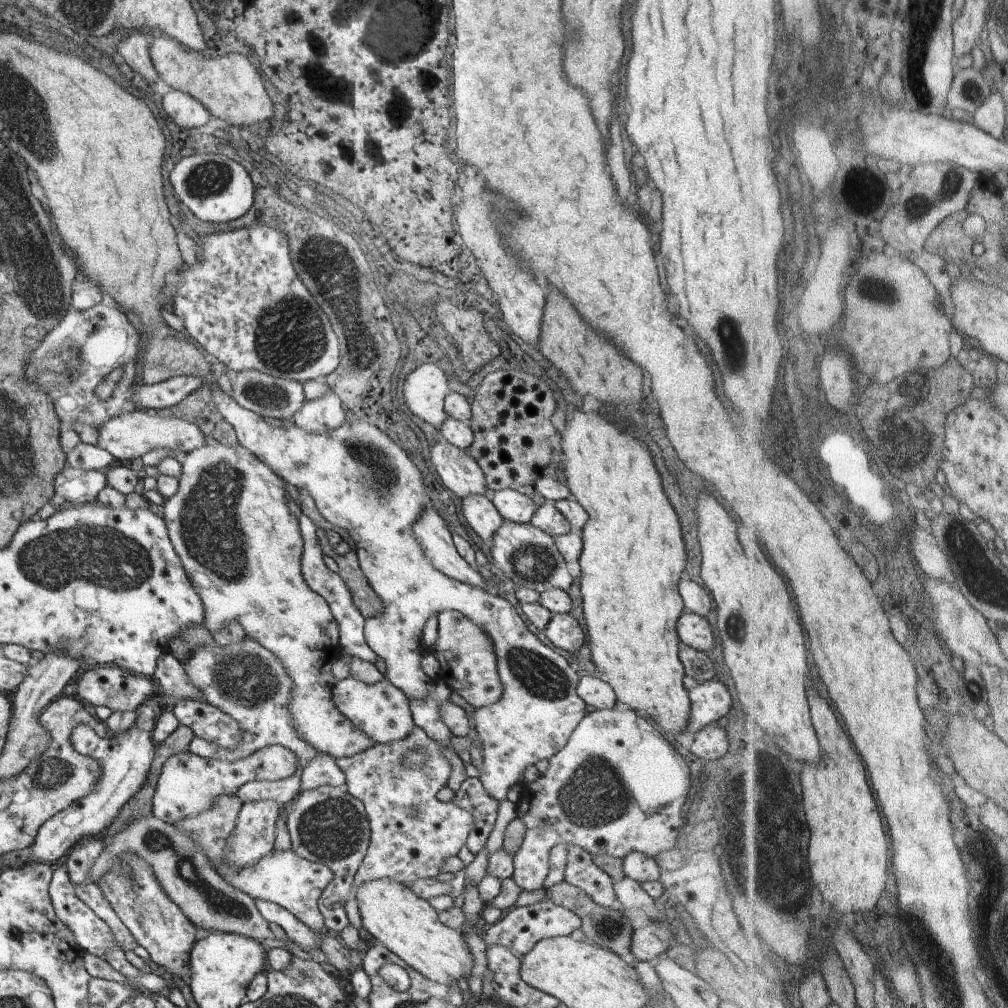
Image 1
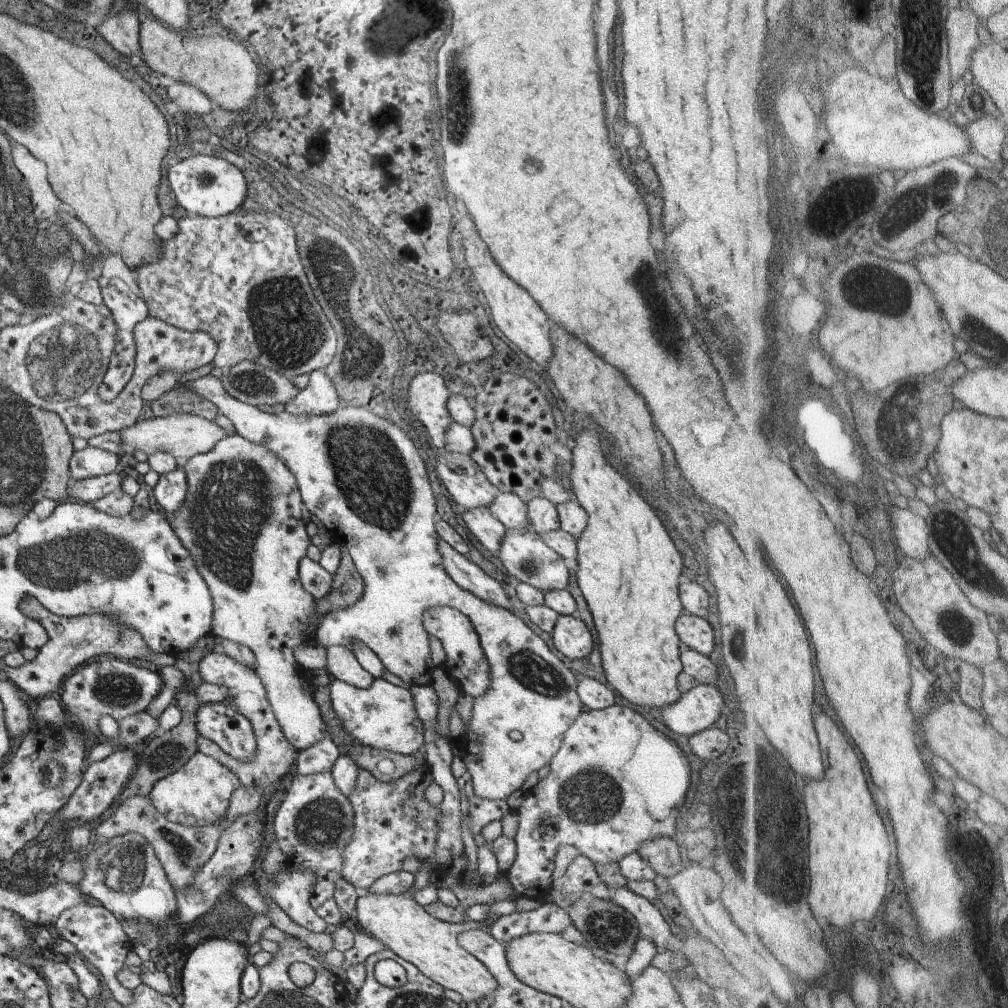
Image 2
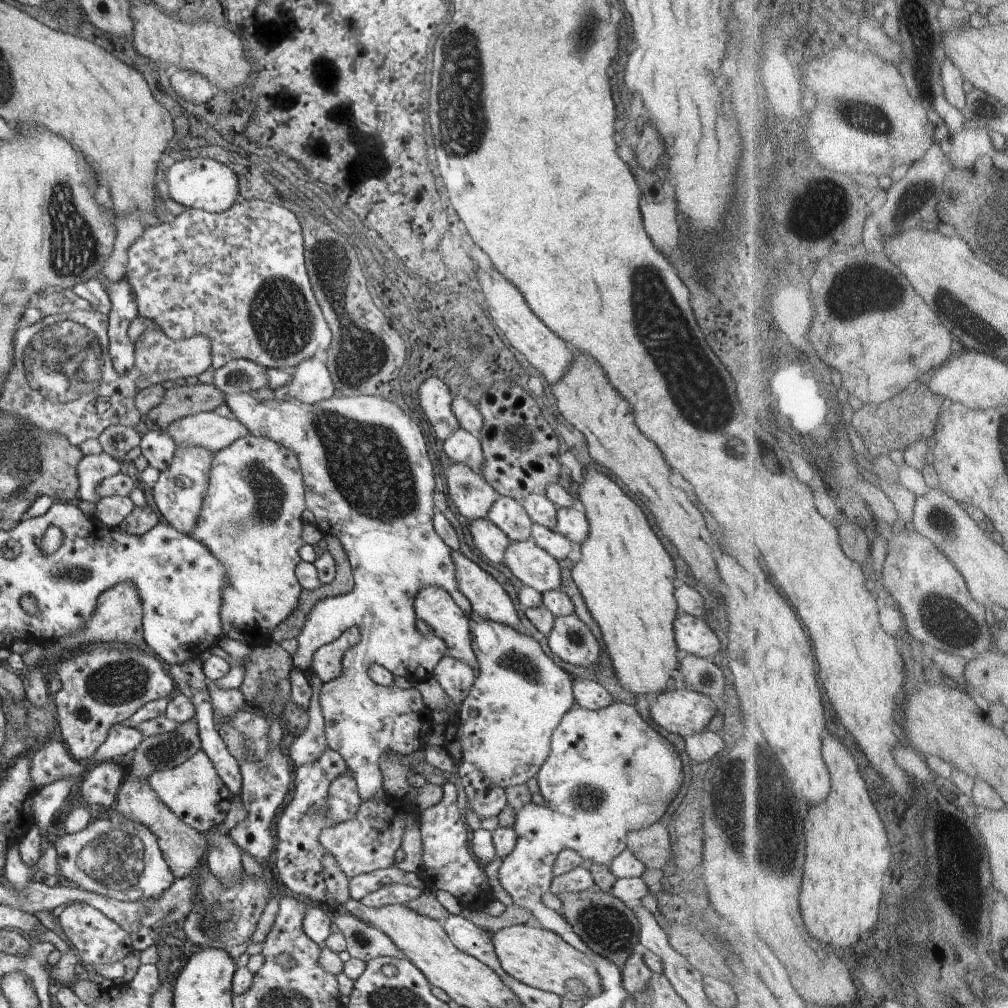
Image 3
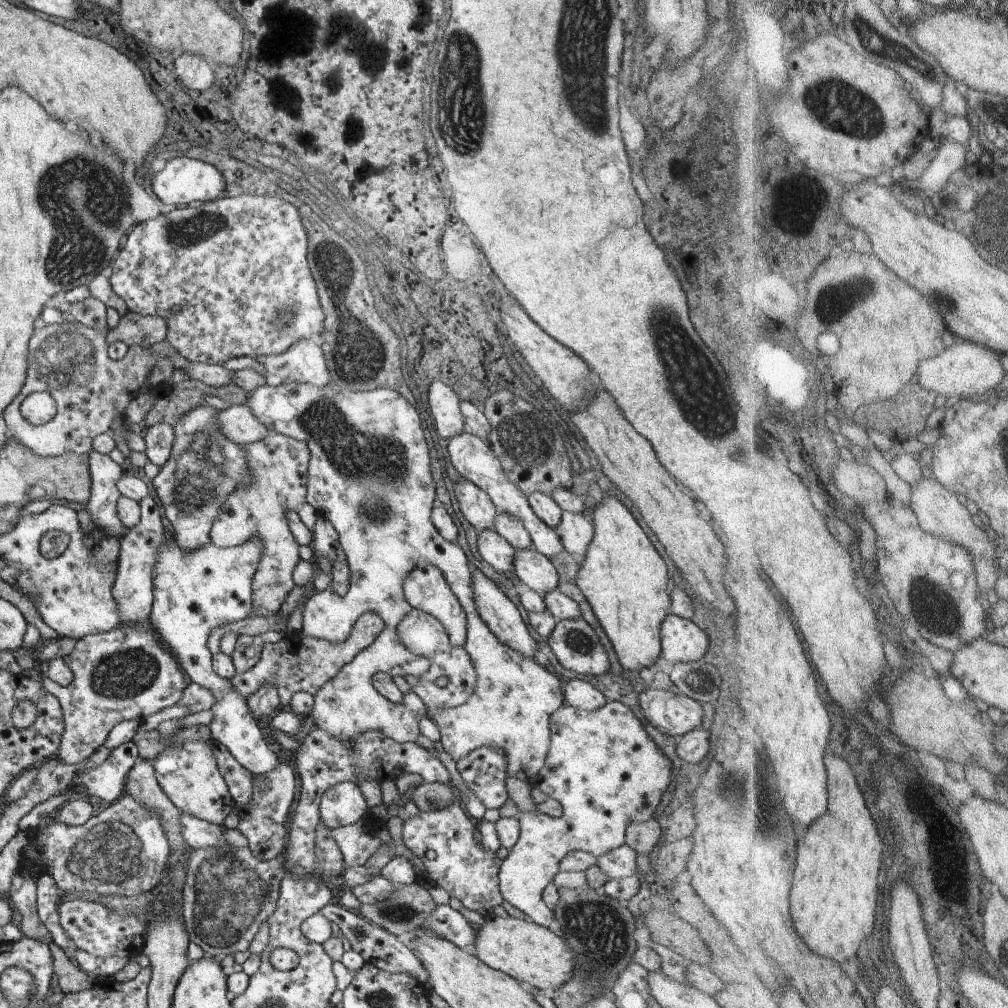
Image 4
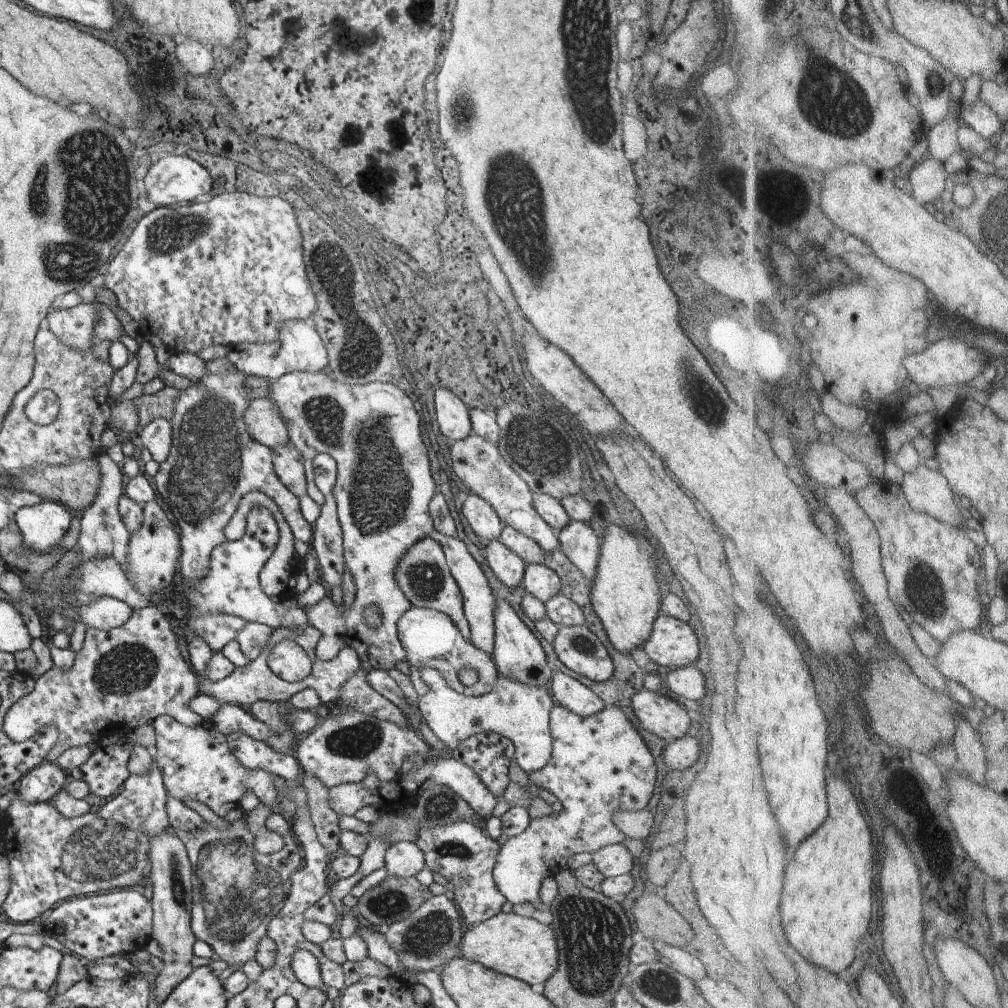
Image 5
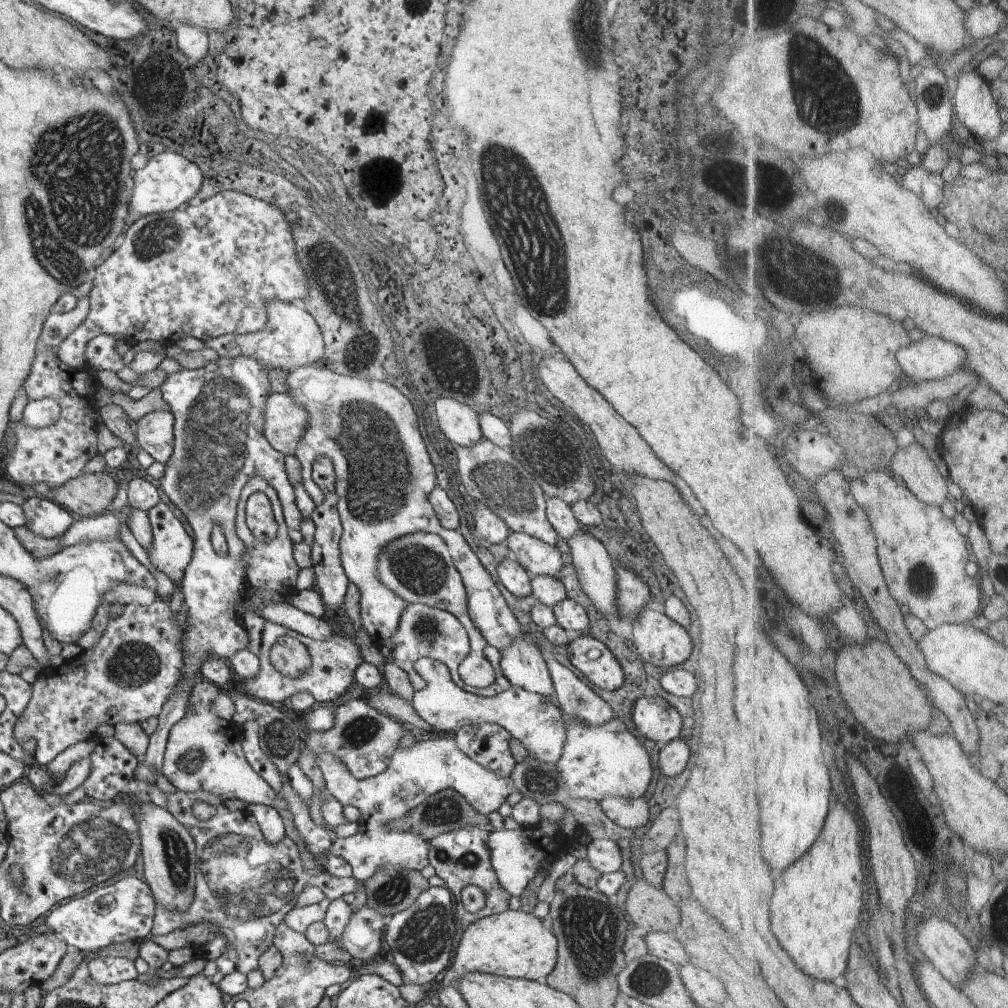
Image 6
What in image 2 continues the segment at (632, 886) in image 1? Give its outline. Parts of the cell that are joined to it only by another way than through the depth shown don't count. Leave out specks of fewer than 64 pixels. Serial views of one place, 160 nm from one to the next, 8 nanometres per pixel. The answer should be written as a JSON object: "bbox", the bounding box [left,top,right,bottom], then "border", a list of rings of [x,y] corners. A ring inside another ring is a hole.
{"bbox":[610,887,670,950],"border":[[[628,887],[610,889],[610,900],[630,911],[637,920],[639,934],[654,941],[658,950],[669,950],[670,928],[658,908],[647,898],[634,894]]]}

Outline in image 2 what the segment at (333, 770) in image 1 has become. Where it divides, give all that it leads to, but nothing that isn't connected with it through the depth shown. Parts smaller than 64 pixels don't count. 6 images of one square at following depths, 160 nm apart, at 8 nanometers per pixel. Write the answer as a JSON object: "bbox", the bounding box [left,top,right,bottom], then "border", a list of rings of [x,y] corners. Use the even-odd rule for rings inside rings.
{"bbox":[296,737,340,776],"border":[[[327,737],[313,746],[300,751],[296,758],[296,768],[301,776],[310,776],[318,772],[331,772],[340,750],[334,737]]]}

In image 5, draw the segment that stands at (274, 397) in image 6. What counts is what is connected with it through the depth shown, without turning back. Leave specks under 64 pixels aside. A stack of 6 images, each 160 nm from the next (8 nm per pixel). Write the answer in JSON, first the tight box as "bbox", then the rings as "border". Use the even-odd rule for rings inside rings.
{"bbox":[243,397,290,448],"border":[[[268,397],[250,400],[243,412],[243,422],[248,434],[268,448],[290,441],[287,423]]]}

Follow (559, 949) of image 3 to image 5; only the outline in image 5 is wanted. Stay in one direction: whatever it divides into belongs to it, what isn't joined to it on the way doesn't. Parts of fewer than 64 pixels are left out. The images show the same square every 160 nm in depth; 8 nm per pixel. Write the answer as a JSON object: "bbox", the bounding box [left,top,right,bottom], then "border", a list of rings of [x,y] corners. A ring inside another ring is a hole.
{"bbox":[459,912,559,986],"border":[[[500,912],[464,932],[459,953],[496,972],[520,979],[532,986],[545,984],[559,965],[559,950],[553,929],[515,913]]]}

